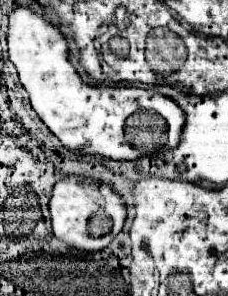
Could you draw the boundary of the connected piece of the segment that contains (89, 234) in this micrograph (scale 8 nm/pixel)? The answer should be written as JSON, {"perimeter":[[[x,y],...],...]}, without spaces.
{"perimeter":[[[72,175],[54,185],[50,215],[54,235],[60,241],[70,243],[72,247],[78,247],[82,251],[100,251],[122,231],[122,225],[126,221],[126,203],[110,185],[96,179]]]}

